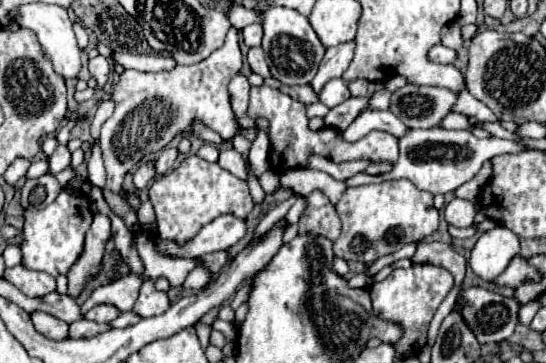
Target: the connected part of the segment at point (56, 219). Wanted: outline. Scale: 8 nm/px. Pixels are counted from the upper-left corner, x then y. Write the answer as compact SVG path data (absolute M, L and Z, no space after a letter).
M65 191L45 209L39 211L27 209L23 225L23 243L21 243L23 265L33 271L45 271L53 277L57 277L59 273L67 273L83 249L83 237L91 219L93 215L87 197L69 195Z

